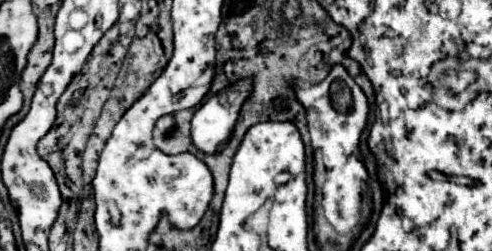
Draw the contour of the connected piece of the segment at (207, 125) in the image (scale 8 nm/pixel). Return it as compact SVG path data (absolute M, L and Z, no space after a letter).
M251 80L239 82L243 88L237 86L239 96L235 98L233 104L223 106L219 104L219 96L211 96L193 116L191 120L191 140L197 150L205 154L217 154L223 150L223 146L229 142L233 126L237 122L241 104L245 102L249 90L251 90Z

